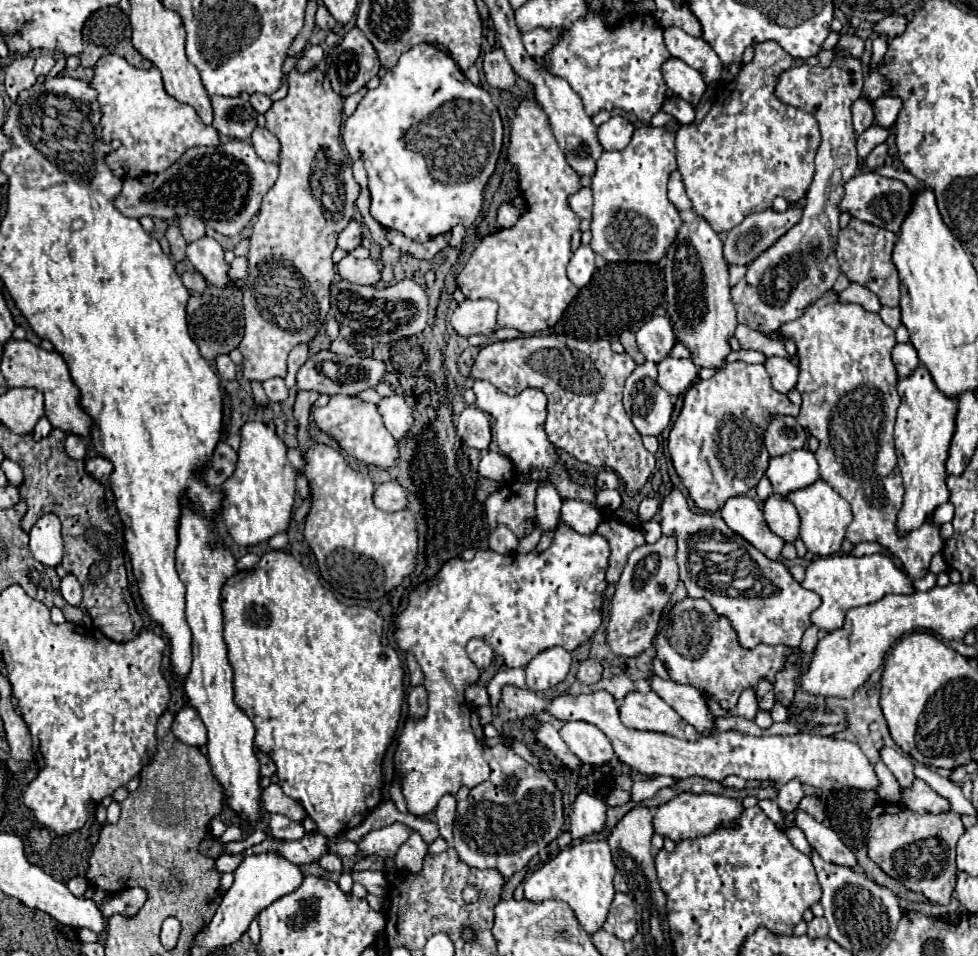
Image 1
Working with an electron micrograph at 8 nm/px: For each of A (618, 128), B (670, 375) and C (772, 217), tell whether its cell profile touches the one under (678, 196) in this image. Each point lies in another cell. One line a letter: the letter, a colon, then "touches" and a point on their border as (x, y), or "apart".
A: apart
B: touches (694, 364)
C: touches (724, 256)

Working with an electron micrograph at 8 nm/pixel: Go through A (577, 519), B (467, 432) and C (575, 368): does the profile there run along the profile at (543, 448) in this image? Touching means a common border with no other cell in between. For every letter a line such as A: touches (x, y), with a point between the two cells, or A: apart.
A: touches (579, 500)
B: touches (482, 410)
C: touches (520, 392)

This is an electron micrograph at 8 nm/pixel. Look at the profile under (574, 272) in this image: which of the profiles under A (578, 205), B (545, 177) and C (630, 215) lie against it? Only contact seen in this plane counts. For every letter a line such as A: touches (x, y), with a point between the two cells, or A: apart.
A: apart
B: touches (567, 275)
C: touches (591, 249)

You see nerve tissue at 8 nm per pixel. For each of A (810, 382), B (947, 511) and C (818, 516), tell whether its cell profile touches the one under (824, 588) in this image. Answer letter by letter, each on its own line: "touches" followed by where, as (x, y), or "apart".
A: touches (907, 573)
B: apart
C: touches (824, 556)

